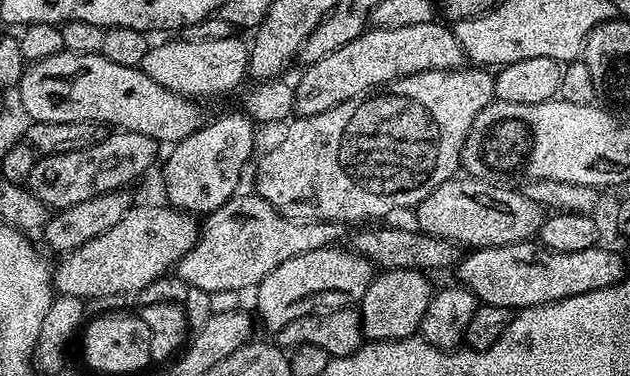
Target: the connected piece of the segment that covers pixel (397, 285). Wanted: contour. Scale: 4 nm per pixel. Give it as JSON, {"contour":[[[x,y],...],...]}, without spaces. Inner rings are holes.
{"contour":[[[380,270],[358,304],[365,339],[393,342],[413,337],[420,329],[422,316],[426,316],[426,308],[434,293],[434,286],[428,283],[428,278],[423,270]]]}

